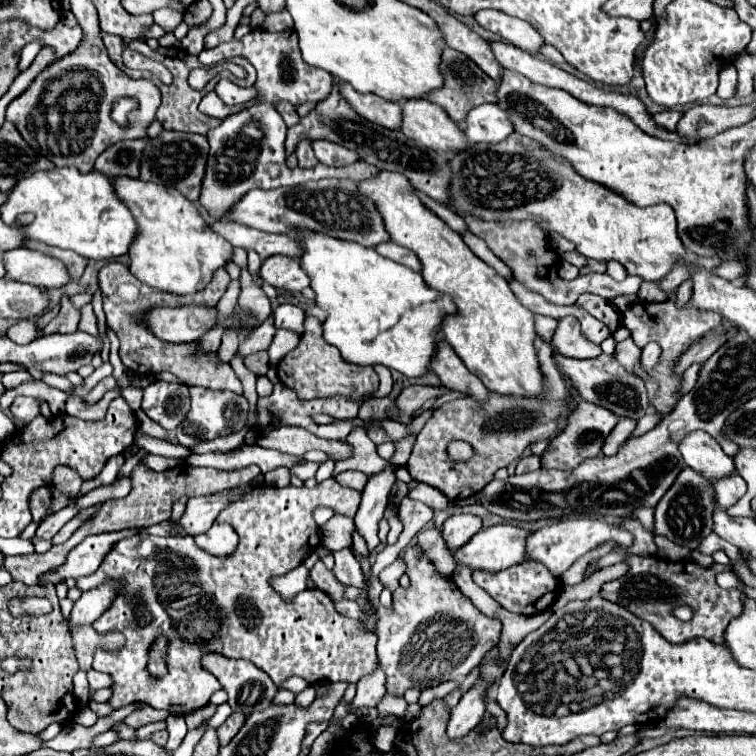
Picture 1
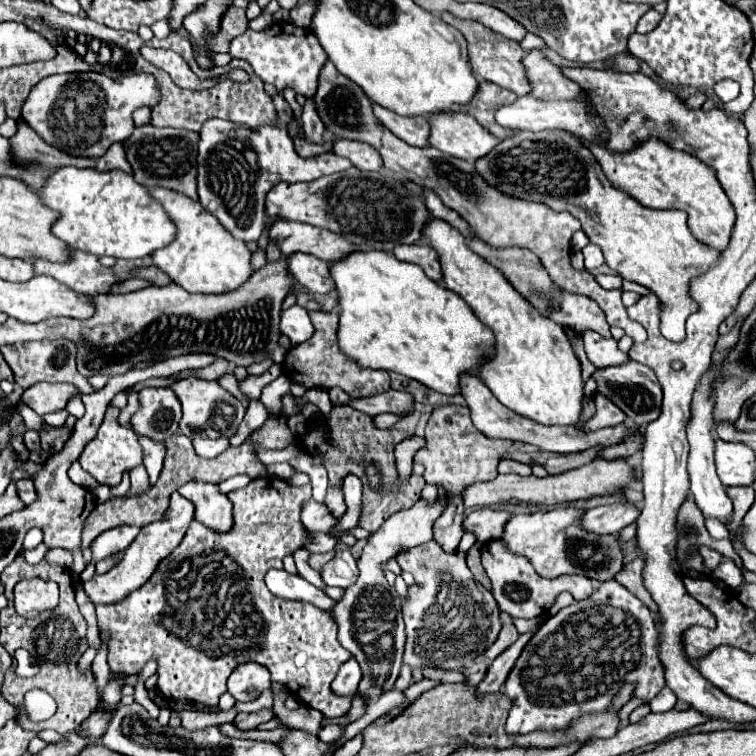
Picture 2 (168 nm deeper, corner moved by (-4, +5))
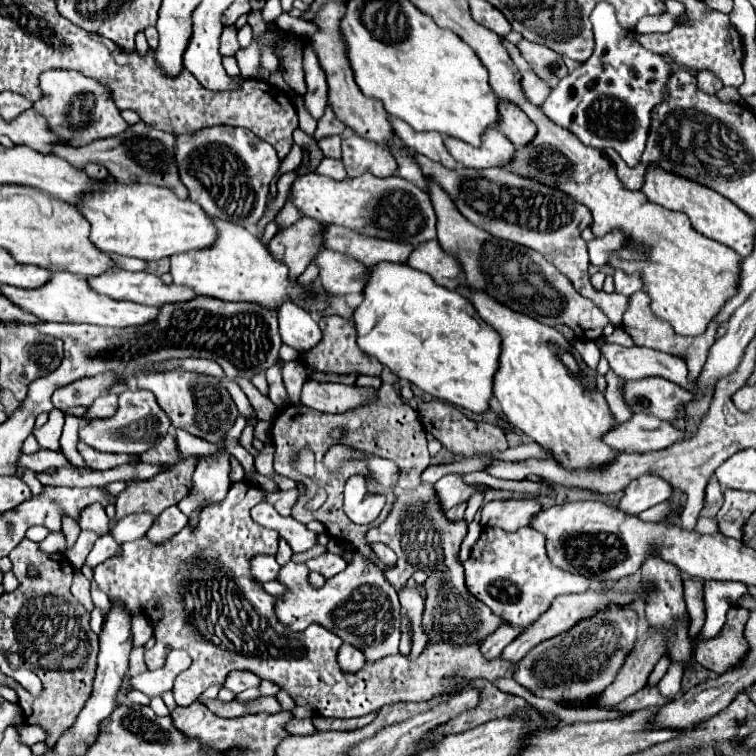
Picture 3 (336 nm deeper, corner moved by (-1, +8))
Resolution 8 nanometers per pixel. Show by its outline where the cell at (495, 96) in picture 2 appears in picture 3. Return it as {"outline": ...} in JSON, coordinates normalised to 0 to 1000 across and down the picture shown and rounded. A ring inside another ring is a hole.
{"outline":[[[659,130],[659,143],[661,143],[661,164],[656,164],[656,169],[672,185],[677,185],[680,193],[698,190],[709,177],[709,167],[704,164],[704,159],[688,146],[685,138],[677,138],[675,132]]]}

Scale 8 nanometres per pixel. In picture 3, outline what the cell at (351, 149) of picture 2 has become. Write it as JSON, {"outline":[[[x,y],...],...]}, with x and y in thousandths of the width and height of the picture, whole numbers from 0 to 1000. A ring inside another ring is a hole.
{"outline":[[[471,177],[452,185],[452,214],[460,233],[476,233],[481,228],[495,233],[516,233],[524,228],[524,212],[511,196]]]}

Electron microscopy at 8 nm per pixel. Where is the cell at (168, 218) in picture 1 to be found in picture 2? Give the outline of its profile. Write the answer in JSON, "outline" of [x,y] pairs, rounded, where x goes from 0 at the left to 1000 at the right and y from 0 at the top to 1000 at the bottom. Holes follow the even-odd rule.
{"outline":[[[200,250],[200,258],[210,263],[218,279],[226,284],[234,300],[231,321],[205,332],[202,345],[205,351],[221,361],[237,380],[250,388],[274,388],[290,390],[300,385],[316,382],[335,361],[332,353],[332,332],[327,329],[324,319],[311,316],[276,279],[266,274],[263,266],[247,263],[245,258],[231,258],[221,250]]]}

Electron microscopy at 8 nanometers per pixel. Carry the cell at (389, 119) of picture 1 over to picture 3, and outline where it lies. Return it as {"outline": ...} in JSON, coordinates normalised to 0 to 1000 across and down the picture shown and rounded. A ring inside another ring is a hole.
{"outline":[[[524,156],[519,159],[519,172],[542,198],[556,201],[563,209],[582,214],[590,222],[603,222],[603,212],[587,196],[585,180],[579,175],[545,175],[545,169],[534,164],[534,159],[524,159]]]}

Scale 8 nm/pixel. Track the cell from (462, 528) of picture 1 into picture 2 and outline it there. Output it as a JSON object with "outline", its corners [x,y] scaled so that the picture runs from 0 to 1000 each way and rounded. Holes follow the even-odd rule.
{"outline":[[[642,671],[615,684],[615,700],[626,702],[634,718],[647,718],[649,713],[660,713],[665,708],[665,700],[673,687],[676,687],[676,679]]]}

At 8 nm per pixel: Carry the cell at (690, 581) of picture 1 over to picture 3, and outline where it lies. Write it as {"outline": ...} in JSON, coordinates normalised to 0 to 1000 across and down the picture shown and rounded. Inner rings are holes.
{"outline":[[[963,807],[960,825],[952,833],[952,841],[931,847],[921,841],[923,854],[918,860],[918,873],[937,886],[958,892],[963,884],[974,881],[989,862],[989,849],[984,847],[984,828],[989,823],[989,807]]]}

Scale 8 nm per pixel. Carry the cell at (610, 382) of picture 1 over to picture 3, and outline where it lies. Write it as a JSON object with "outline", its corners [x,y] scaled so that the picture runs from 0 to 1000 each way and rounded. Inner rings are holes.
{"outline":[[[870,497],[852,503],[825,503],[823,524],[836,548],[857,548],[884,558],[894,553],[899,534],[910,534],[915,529],[915,521],[902,511]]]}

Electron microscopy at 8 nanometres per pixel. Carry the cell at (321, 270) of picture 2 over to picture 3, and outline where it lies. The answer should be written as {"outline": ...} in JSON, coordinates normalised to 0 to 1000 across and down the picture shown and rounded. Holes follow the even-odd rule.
{"outline":[[[423,331],[418,344],[413,344],[423,362],[423,373],[437,389],[460,389],[460,386],[479,386],[481,381],[481,360],[484,352],[474,344],[466,344],[455,336],[439,331]]]}

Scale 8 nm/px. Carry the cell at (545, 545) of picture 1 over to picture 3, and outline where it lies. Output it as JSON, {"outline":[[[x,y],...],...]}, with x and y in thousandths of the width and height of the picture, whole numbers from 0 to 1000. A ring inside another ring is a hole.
{"outline":[[[852,627],[852,630],[841,632],[825,648],[823,661],[817,664],[817,675],[831,677],[833,683],[841,683],[841,680],[857,675],[860,669],[881,664],[886,659],[886,653],[889,653],[889,643],[884,638],[878,638],[870,630]]]}

